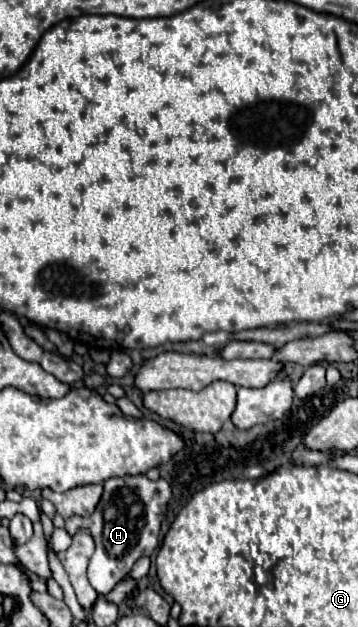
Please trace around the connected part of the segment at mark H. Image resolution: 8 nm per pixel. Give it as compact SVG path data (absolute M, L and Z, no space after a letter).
M144 474L138 476L122 476L106 480L106 494L90 516L70 516L66 520L66 530L72 534L74 530L86 528L92 532L96 550L92 556L92 566L88 570L88 578L92 588L98 594L108 594L114 586L128 578L134 562L142 556L150 556L158 546L160 522L166 514L168 500L172 496L172 488L164 478L148 480Z

